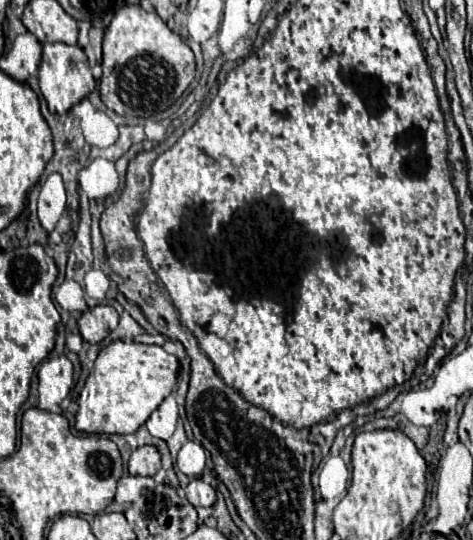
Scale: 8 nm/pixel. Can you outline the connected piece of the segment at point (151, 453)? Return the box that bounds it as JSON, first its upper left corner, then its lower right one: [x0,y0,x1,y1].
[128,445,160,475]

